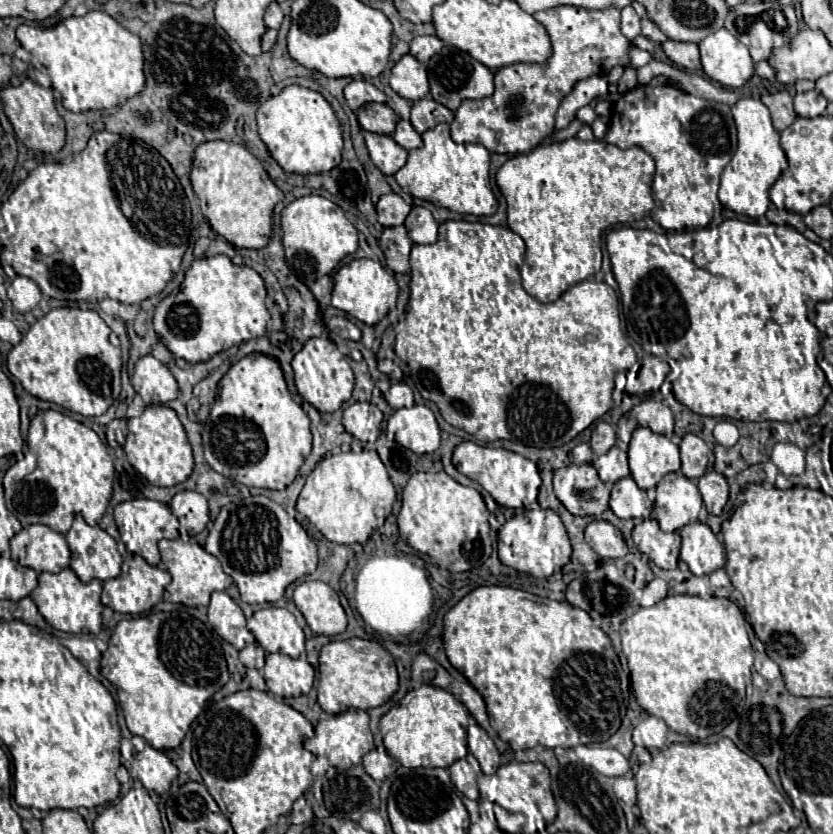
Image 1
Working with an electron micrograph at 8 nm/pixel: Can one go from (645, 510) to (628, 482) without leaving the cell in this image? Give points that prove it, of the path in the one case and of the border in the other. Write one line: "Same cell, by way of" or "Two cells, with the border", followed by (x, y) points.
Same cell, by way of (634, 497)

